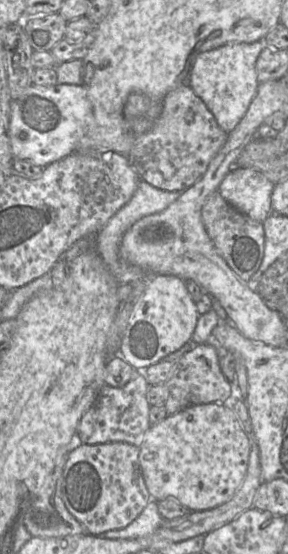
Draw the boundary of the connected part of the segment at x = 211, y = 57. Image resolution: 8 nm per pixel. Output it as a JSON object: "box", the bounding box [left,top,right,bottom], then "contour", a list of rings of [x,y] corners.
{"box":[187,42,265,133],"contour":[[[265,42],[231,43],[198,54],[190,68],[187,84],[205,103],[218,125],[227,133],[244,117],[257,91],[259,82],[256,61],[265,48]]]}

